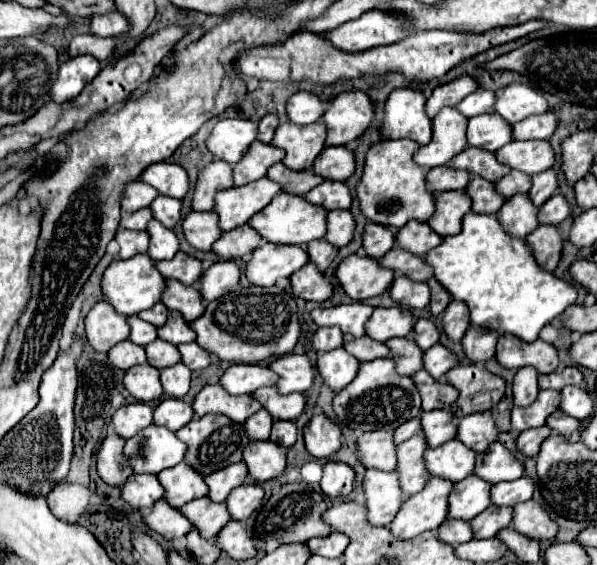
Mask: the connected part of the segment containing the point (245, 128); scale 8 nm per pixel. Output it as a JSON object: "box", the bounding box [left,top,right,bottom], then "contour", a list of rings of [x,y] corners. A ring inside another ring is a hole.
{"box":[207,119,259,165],"contour":[[[221,119],[207,139],[207,147],[217,159],[235,165],[257,139],[257,127],[259,121],[251,119]]]}

